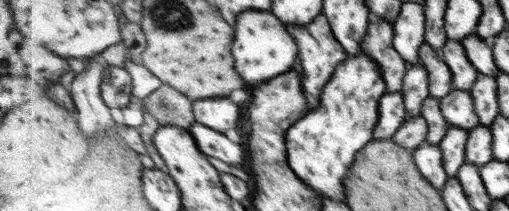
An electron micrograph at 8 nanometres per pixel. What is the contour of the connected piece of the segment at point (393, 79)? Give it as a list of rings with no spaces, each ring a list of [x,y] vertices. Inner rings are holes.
[[[379,18],[370,23],[364,39],[363,52],[377,60],[383,77],[387,82],[386,93],[401,92],[404,78],[410,66],[406,59],[395,49],[395,24],[391,20]]]

